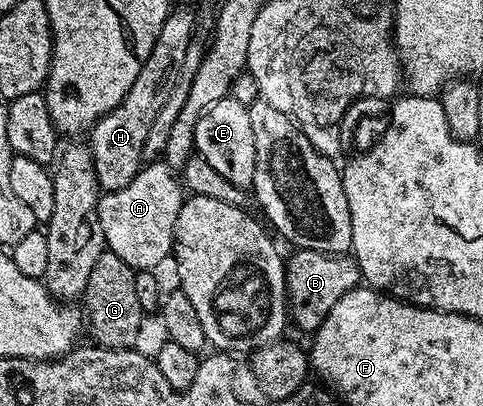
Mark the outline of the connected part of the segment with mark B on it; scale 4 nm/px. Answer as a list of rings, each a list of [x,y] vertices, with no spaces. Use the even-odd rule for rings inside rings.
[[[300,249],[292,252],[294,255],[288,256],[285,263],[285,294],[287,296],[287,311],[293,319],[308,333],[316,332],[317,327],[327,317],[327,313],[331,313],[331,309],[335,305],[335,301],[339,301],[339,297],[343,297],[347,292],[352,291],[354,287],[362,282],[361,270],[356,259],[352,254],[328,255],[327,253],[319,253],[318,251],[303,251]]]

